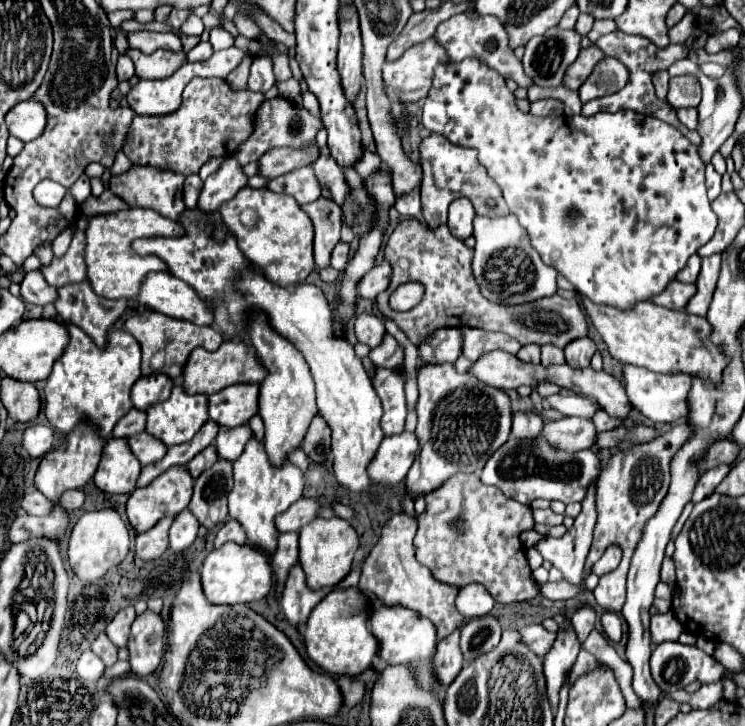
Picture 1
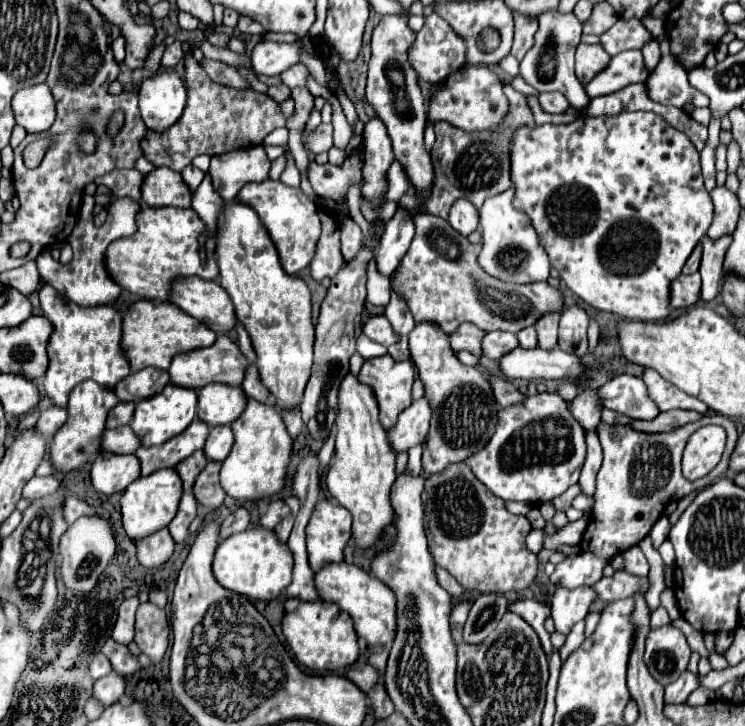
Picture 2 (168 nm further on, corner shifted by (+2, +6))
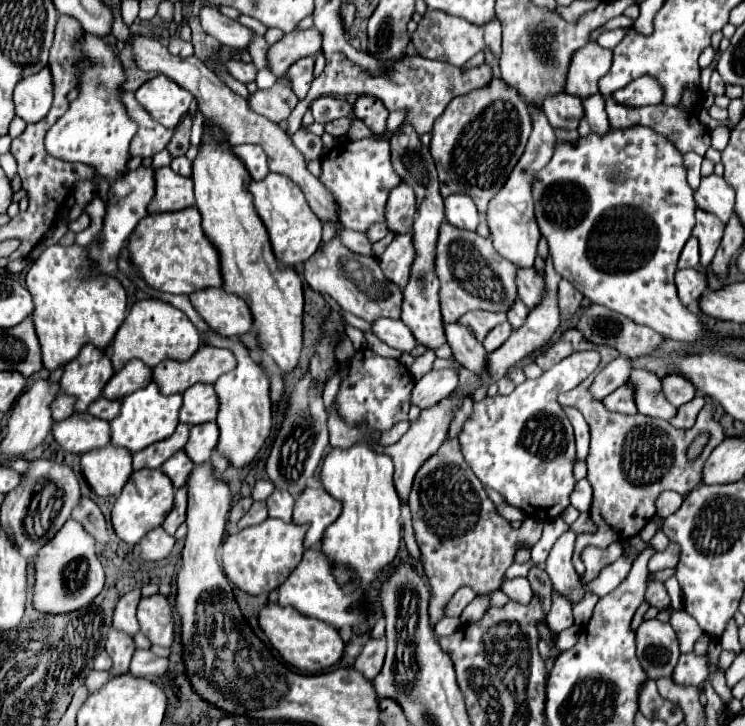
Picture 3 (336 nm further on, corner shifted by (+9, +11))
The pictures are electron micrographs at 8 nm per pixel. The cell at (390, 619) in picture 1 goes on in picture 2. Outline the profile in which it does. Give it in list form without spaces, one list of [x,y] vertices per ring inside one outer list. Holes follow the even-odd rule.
[[[337,562],[327,564],[323,570],[315,572],[315,586],[319,590],[319,598],[323,602],[333,602],[341,612],[347,612],[353,620],[355,634],[365,640],[369,646],[391,646],[395,638],[395,594],[389,586],[367,574],[363,568],[355,564]]]

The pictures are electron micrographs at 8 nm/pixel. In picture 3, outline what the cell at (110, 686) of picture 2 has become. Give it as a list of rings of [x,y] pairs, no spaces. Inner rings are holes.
[[[116,629],[108,631],[108,639],[106,639],[106,651],[112,657],[112,669],[110,675],[124,675],[128,673],[128,665],[134,653],[134,641],[132,635],[126,633],[116,633]]]

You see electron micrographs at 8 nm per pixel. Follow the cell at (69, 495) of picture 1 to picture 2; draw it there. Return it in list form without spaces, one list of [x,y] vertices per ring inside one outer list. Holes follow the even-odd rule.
[[[33,476],[33,478],[25,484],[21,496],[27,498],[27,500],[35,500],[35,498],[53,494],[57,488],[59,488],[59,480],[57,480],[57,478],[53,478],[53,476],[47,476],[47,478]]]

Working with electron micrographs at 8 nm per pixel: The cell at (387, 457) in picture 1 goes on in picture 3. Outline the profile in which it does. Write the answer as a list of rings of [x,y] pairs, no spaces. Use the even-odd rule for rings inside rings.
[[[452,369],[426,373],[420,381],[416,381],[410,393],[410,405],[420,407],[422,411],[430,409],[430,405],[442,401],[456,387],[458,387],[458,375]]]

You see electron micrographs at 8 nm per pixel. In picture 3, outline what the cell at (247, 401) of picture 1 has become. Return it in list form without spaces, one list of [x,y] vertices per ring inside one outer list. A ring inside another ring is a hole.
[[[196,383],[184,391],[184,405],[180,409],[180,421],[188,425],[214,421],[218,415],[218,407],[220,407],[220,401],[214,391],[214,385]]]

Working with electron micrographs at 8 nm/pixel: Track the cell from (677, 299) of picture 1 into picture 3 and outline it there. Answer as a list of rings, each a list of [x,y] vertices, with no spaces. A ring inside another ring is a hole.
[[[680,269],[680,271],[676,271],[676,289],[678,289],[680,301],[684,305],[692,305],[704,293],[706,279],[696,269]]]

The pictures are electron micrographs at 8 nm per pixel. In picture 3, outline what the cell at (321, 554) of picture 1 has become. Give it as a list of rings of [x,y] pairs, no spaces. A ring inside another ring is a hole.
[[[306,487],[296,499],[294,517],[296,525],[308,525],[304,547],[320,547],[324,531],[342,513],[342,503],[326,493],[324,487]]]

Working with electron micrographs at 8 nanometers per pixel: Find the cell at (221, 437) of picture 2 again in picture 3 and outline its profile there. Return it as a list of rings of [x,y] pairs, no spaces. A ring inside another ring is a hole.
[[[208,421],[204,425],[190,427],[190,439],[188,439],[188,445],[184,447],[184,451],[196,465],[200,465],[200,463],[208,461],[208,457],[216,449],[216,445],[218,445],[218,425],[216,425],[216,421]]]

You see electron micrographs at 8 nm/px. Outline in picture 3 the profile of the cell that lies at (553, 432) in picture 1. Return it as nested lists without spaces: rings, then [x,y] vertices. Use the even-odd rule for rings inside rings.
[[[618,357],[612,363],[608,363],[594,379],[594,383],[590,385],[590,395],[598,401],[602,401],[608,393],[616,391],[618,387],[622,387],[628,379],[628,373],[632,373],[632,365],[628,359]]]

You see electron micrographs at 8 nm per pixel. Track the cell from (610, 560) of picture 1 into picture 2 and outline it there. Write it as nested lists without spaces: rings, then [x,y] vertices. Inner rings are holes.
[[[638,545],[632,546],[623,553],[625,556],[625,572],[631,572],[636,576],[646,577],[649,572],[649,564]]]

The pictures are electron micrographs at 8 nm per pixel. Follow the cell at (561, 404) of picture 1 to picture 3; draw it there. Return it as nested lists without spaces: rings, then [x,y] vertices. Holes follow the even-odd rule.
[[[636,369],[636,371],[632,371],[626,385],[634,387],[634,403],[636,403],[640,415],[660,417],[660,419],[674,417],[676,407],[666,401],[664,393],[660,393],[658,375],[644,371],[644,369]]]

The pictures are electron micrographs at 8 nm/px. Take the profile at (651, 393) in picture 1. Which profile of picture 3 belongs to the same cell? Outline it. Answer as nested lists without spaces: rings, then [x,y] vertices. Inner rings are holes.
[[[680,375],[662,377],[662,391],[674,407],[680,407],[680,405],[688,403],[696,395],[696,389],[692,389],[692,383],[686,381]]]

